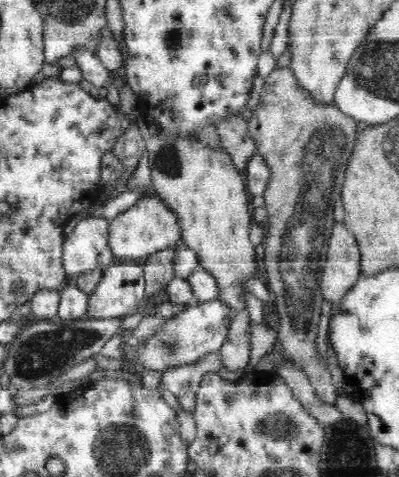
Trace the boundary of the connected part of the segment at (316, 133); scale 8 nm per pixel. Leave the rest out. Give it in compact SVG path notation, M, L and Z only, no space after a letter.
M276 68L264 77L259 105L247 118L247 126L257 147L269 166L271 176L262 196L268 212L267 244L265 244L264 264L267 272L268 287L278 312L278 341L285 356L292 364L301 369L310 380L315 394L323 402L334 405L337 391L333 385L333 376L323 357L317 351L317 333L321 303L324 301L320 280L323 261L327 255L327 244L334 226L335 206L341 202L341 192L347 170L347 162L355 148L355 142L363 129L355 119L348 119L339 111L335 102L316 104L311 95L297 84L292 70Z

